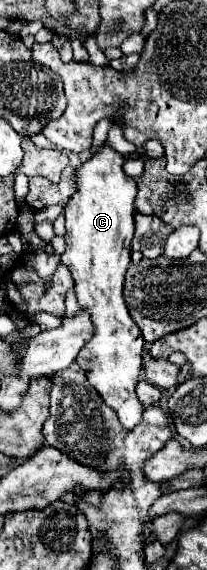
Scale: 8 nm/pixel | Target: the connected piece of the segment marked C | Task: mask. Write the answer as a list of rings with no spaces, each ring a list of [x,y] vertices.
[[[103,147],[79,167],[77,193],[65,205],[67,217],[67,249],[61,255],[61,263],[71,271],[75,281],[75,297],[83,311],[89,313],[93,323],[93,337],[81,347],[77,363],[85,369],[89,383],[97,389],[103,401],[115,409],[119,423],[125,431],[131,431],[145,411],[135,393],[139,371],[143,365],[143,335],[127,313],[121,289],[125,271],[131,263],[131,239],[133,239],[133,213],[135,213],[135,181],[123,173],[125,157],[111,147]]]

